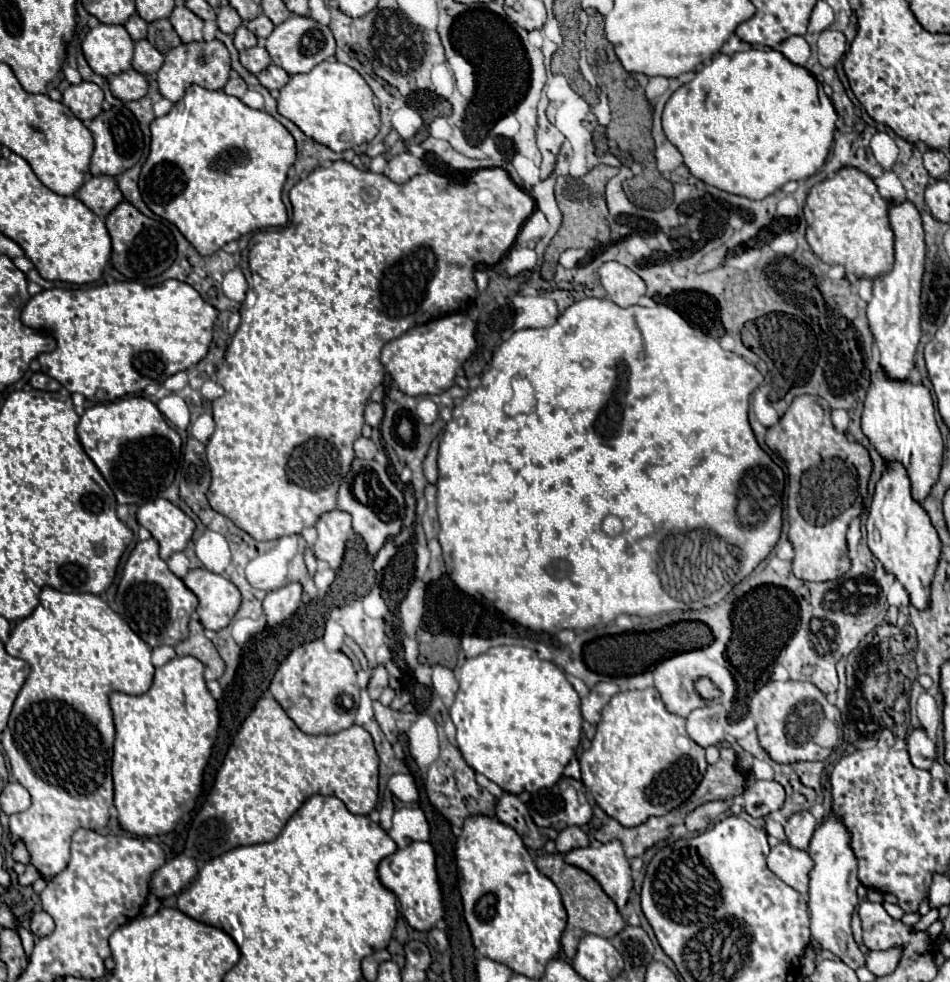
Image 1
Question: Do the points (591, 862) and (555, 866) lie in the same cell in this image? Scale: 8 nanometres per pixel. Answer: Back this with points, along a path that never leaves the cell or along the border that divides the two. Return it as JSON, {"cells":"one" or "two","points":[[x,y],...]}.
{"cells":"two","points":[[564,855],[564,860],[568,864],[577,866],[588,872],[590,876],[593,876],[600,883],[604,892],[616,903],[619,911],[621,911]]}

